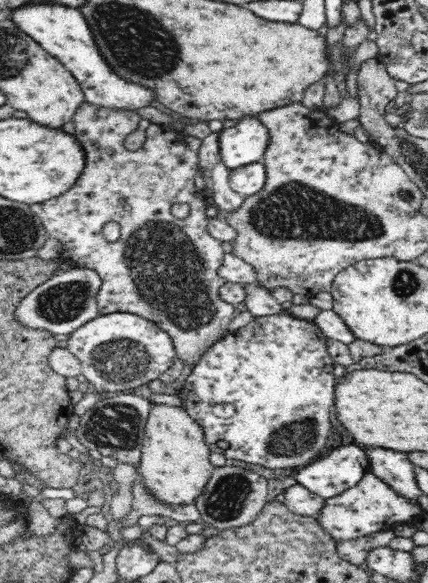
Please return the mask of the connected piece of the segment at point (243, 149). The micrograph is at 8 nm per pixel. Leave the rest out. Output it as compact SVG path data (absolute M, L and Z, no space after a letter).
M244 117L240 123L218 133L220 158L228 170L260 162L266 145L268 130L256 120L256 117Z

